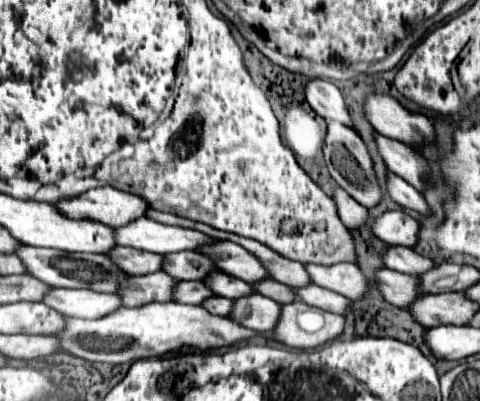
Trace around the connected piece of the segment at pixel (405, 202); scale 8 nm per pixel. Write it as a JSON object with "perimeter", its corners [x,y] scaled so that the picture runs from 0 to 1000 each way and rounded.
{"perimeter":[[[813,434],[813,449],[808,449],[808,484],[817,489],[821,504],[829,504],[833,514],[842,519],[854,519],[854,524],[867,524],[883,539],[896,539],[900,534],[900,519],[892,514],[892,504],[883,499],[883,484],[871,479],[863,464],[854,464],[842,444],[825,439],[825,434]]]}

